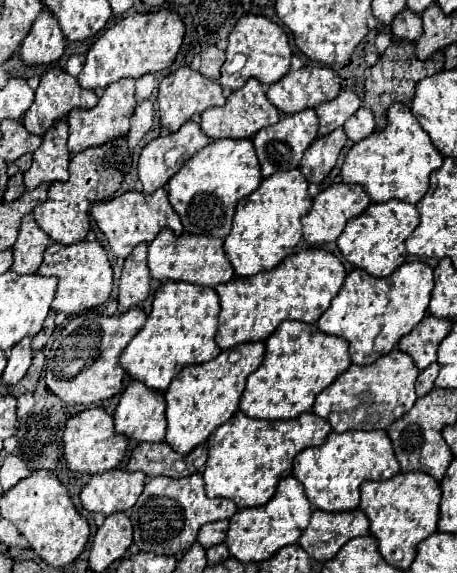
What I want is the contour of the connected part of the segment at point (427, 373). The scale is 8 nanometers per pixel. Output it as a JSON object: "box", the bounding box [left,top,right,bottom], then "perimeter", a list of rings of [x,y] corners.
{"box":[415,362,439,396],"perimeter":[[[437,362],[429,364],[425,370],[419,372],[419,378],[417,378],[417,384],[415,384],[417,396],[425,396],[425,392],[429,392],[433,388],[435,378],[437,378],[437,372],[439,372],[439,364]]]}

